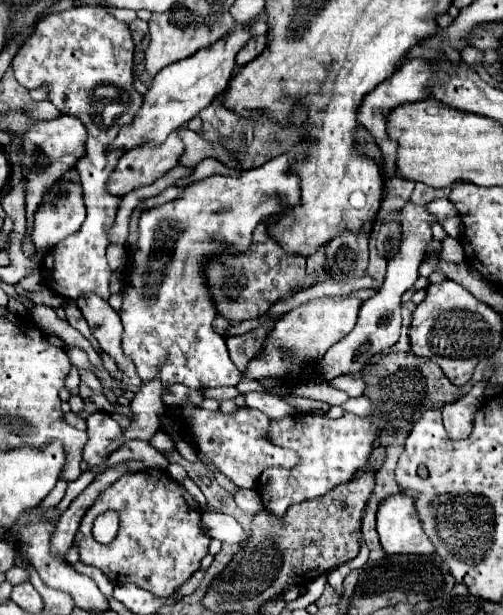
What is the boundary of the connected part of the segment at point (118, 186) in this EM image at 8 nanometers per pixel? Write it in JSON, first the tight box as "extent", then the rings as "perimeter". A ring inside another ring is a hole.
{"extent":[111,131,185,195],"perimeter":[[[173,131],[165,143],[147,143],[145,147],[129,149],[123,159],[119,159],[115,171],[111,173],[111,191],[125,195],[139,185],[149,185],[159,175],[175,167],[185,151],[179,131]]]}

